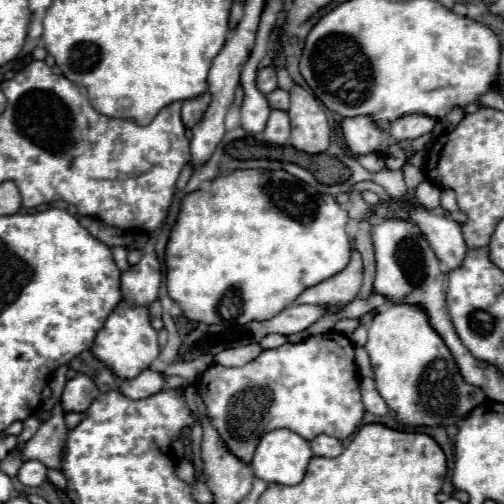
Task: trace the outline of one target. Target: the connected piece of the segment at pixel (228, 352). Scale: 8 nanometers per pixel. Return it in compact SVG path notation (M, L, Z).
M251 343L251 345L243 345L239 349L225 349L223 353L215 355L215 363L225 365L225 367L243 367L249 361L253 361L259 353L261 353L261 345L259 343Z

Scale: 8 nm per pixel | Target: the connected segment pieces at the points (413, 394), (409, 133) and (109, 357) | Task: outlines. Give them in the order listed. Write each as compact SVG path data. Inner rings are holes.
M387 303L371 321L365 349L375 369L375 385L405 425L455 425L487 397L463 381L445 341L431 329L421 305Z
M407 115L407 117L399 117L397 121L393 121L389 129L391 129L393 139L405 141L405 139L417 139L425 133L431 133L435 123L437 121L427 115Z
M119 303L115 307L115 311L107 317L103 329L97 333L91 351L93 351L93 355L97 359L101 359L121 379L137 377L159 355L157 331L149 325L149 309L145 309L145 307L129 307L125 303Z

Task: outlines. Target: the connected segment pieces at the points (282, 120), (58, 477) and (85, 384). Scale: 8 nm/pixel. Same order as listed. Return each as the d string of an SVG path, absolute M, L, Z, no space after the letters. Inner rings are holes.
M271 111L267 127L263 131L263 139L273 145L287 145L289 143L289 115L285 111Z
M48 469L47 470L47 478L48 480L58 489L62 491L66 491L67 489L67 480L60 470L56 469Z
M79 373L73 379L67 381L63 395L61 395L61 405L65 411L75 411L75 413L83 413L89 409L89 405L93 403L93 399L99 397L99 387L97 383Z

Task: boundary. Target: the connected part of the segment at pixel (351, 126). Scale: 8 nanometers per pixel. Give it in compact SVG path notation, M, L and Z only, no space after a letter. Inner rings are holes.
M367 115L345 117L341 121L341 131L343 131L343 139L353 155L381 151L383 141L387 137L387 129L377 127L373 117L367 117Z

